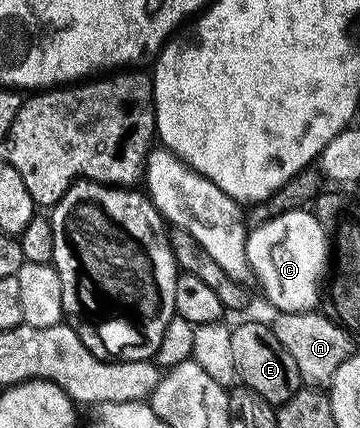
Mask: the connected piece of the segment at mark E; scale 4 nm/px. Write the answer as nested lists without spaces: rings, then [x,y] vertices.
[[[268,322],[241,323],[232,328],[230,337],[236,378],[260,397],[269,403],[280,405],[303,387],[295,357],[291,357],[287,349],[283,349],[283,344],[279,342],[279,337],[275,337]]]

